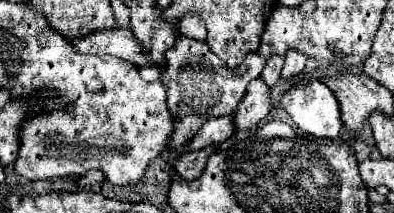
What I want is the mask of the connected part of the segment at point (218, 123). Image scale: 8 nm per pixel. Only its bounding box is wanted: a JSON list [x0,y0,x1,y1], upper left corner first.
[184,116,236,152]

